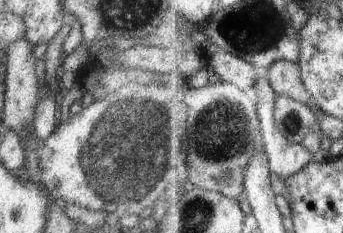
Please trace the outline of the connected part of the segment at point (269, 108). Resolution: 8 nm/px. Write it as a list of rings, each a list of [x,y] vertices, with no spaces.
[[[270,79],[258,83],[260,91],[260,119],[263,137],[266,138],[266,154],[270,159],[270,169],[286,181],[311,164],[314,153],[304,144],[292,143],[278,127],[276,104],[278,95]]]

